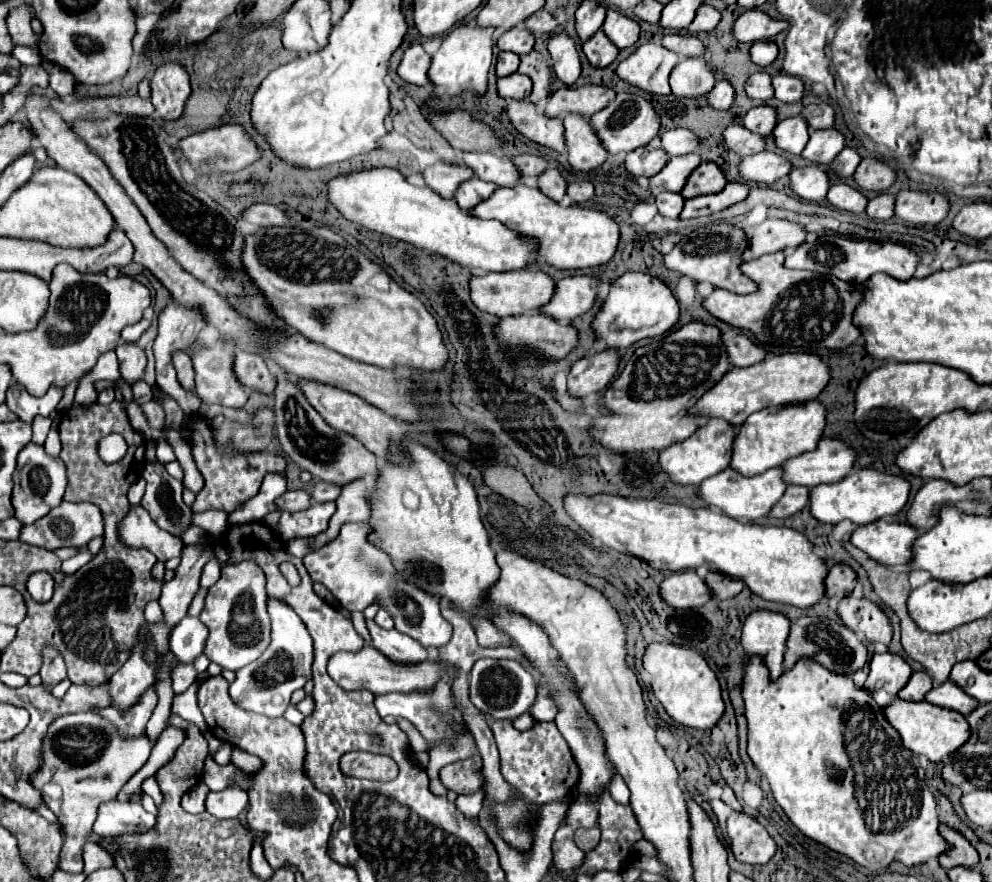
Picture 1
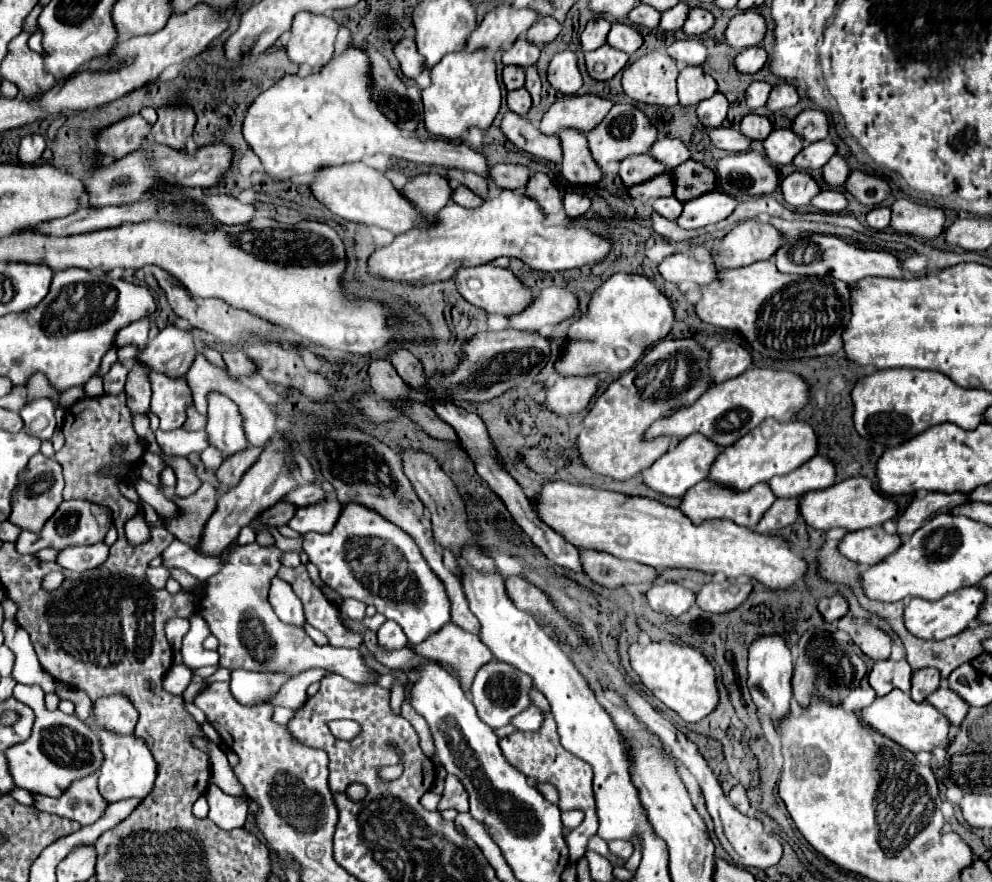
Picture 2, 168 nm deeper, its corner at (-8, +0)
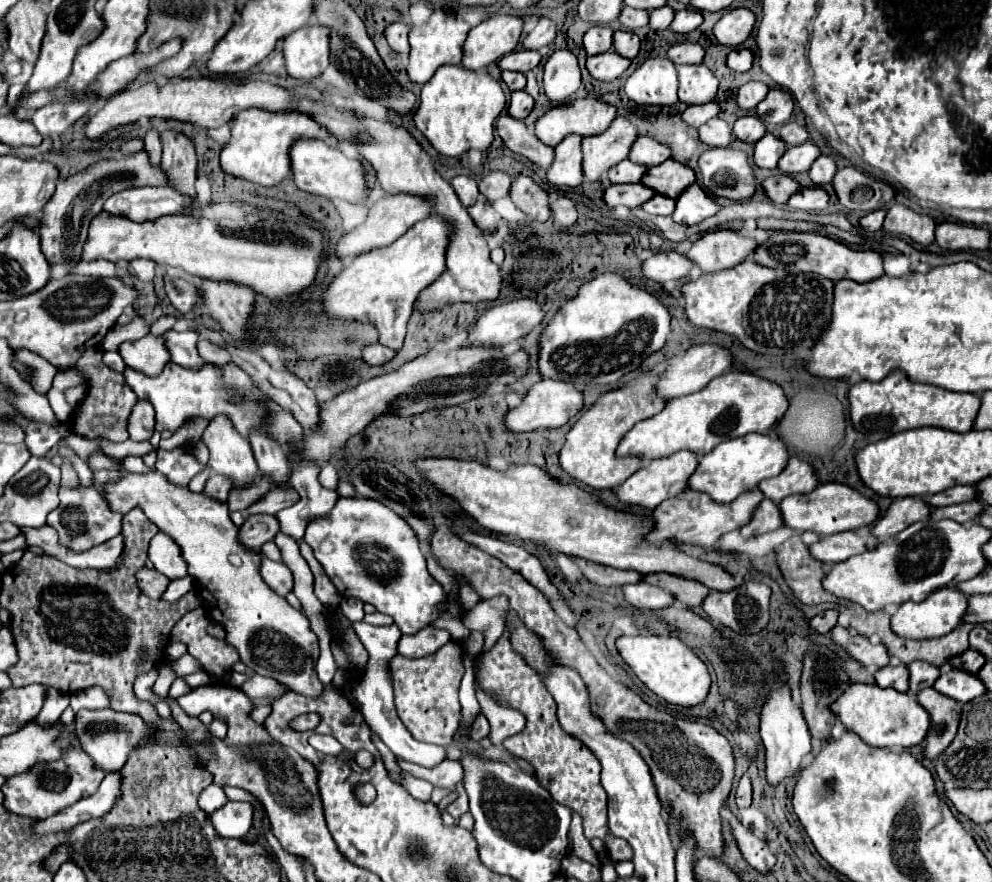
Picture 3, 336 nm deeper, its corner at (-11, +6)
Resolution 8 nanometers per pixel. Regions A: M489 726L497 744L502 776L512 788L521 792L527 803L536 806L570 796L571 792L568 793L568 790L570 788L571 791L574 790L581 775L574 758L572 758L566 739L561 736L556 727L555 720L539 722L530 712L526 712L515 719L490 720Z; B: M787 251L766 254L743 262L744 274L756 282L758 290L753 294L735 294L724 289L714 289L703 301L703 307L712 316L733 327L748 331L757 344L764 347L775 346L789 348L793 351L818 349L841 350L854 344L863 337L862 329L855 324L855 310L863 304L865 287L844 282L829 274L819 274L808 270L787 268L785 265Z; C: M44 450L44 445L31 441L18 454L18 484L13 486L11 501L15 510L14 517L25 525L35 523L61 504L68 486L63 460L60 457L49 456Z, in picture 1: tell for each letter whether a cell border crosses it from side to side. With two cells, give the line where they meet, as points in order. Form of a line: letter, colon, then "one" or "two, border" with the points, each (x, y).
A: two, border (513, 719), (512, 723), (521, 730), (538, 723)
B: one
C: one

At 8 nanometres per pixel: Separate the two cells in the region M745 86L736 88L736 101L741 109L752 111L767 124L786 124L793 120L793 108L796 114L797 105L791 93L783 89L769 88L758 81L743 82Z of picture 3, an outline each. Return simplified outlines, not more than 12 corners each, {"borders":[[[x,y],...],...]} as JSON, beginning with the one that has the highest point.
{"borders":[[[743,82],[736,88],[736,101],[741,109],[755,112],[769,92],[767,84]],[[776,87],[754,113],[767,124],[793,120],[797,105],[791,93]]]}

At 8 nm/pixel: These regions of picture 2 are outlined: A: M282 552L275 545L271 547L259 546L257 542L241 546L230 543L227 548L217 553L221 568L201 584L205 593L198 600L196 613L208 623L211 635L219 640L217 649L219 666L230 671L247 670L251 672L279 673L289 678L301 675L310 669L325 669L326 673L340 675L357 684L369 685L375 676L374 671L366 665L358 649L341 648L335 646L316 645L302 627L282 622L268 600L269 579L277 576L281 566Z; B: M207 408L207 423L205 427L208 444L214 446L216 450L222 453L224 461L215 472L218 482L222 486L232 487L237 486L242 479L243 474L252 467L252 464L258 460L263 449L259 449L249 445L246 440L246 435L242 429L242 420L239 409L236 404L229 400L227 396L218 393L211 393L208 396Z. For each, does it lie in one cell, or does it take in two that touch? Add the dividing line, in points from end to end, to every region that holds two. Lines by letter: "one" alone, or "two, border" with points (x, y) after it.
A: one
B: two, border (249, 447), (236, 453), (224, 459)

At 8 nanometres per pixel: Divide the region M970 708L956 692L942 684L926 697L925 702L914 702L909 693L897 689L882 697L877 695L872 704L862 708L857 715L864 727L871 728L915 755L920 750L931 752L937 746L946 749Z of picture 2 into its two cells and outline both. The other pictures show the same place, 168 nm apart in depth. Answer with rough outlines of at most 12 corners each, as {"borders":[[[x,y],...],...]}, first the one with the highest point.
{"borders":[[[945,684],[927,696],[948,720],[959,731],[971,708]],[[897,689],[857,715],[914,755],[946,749],[948,720]]]}

